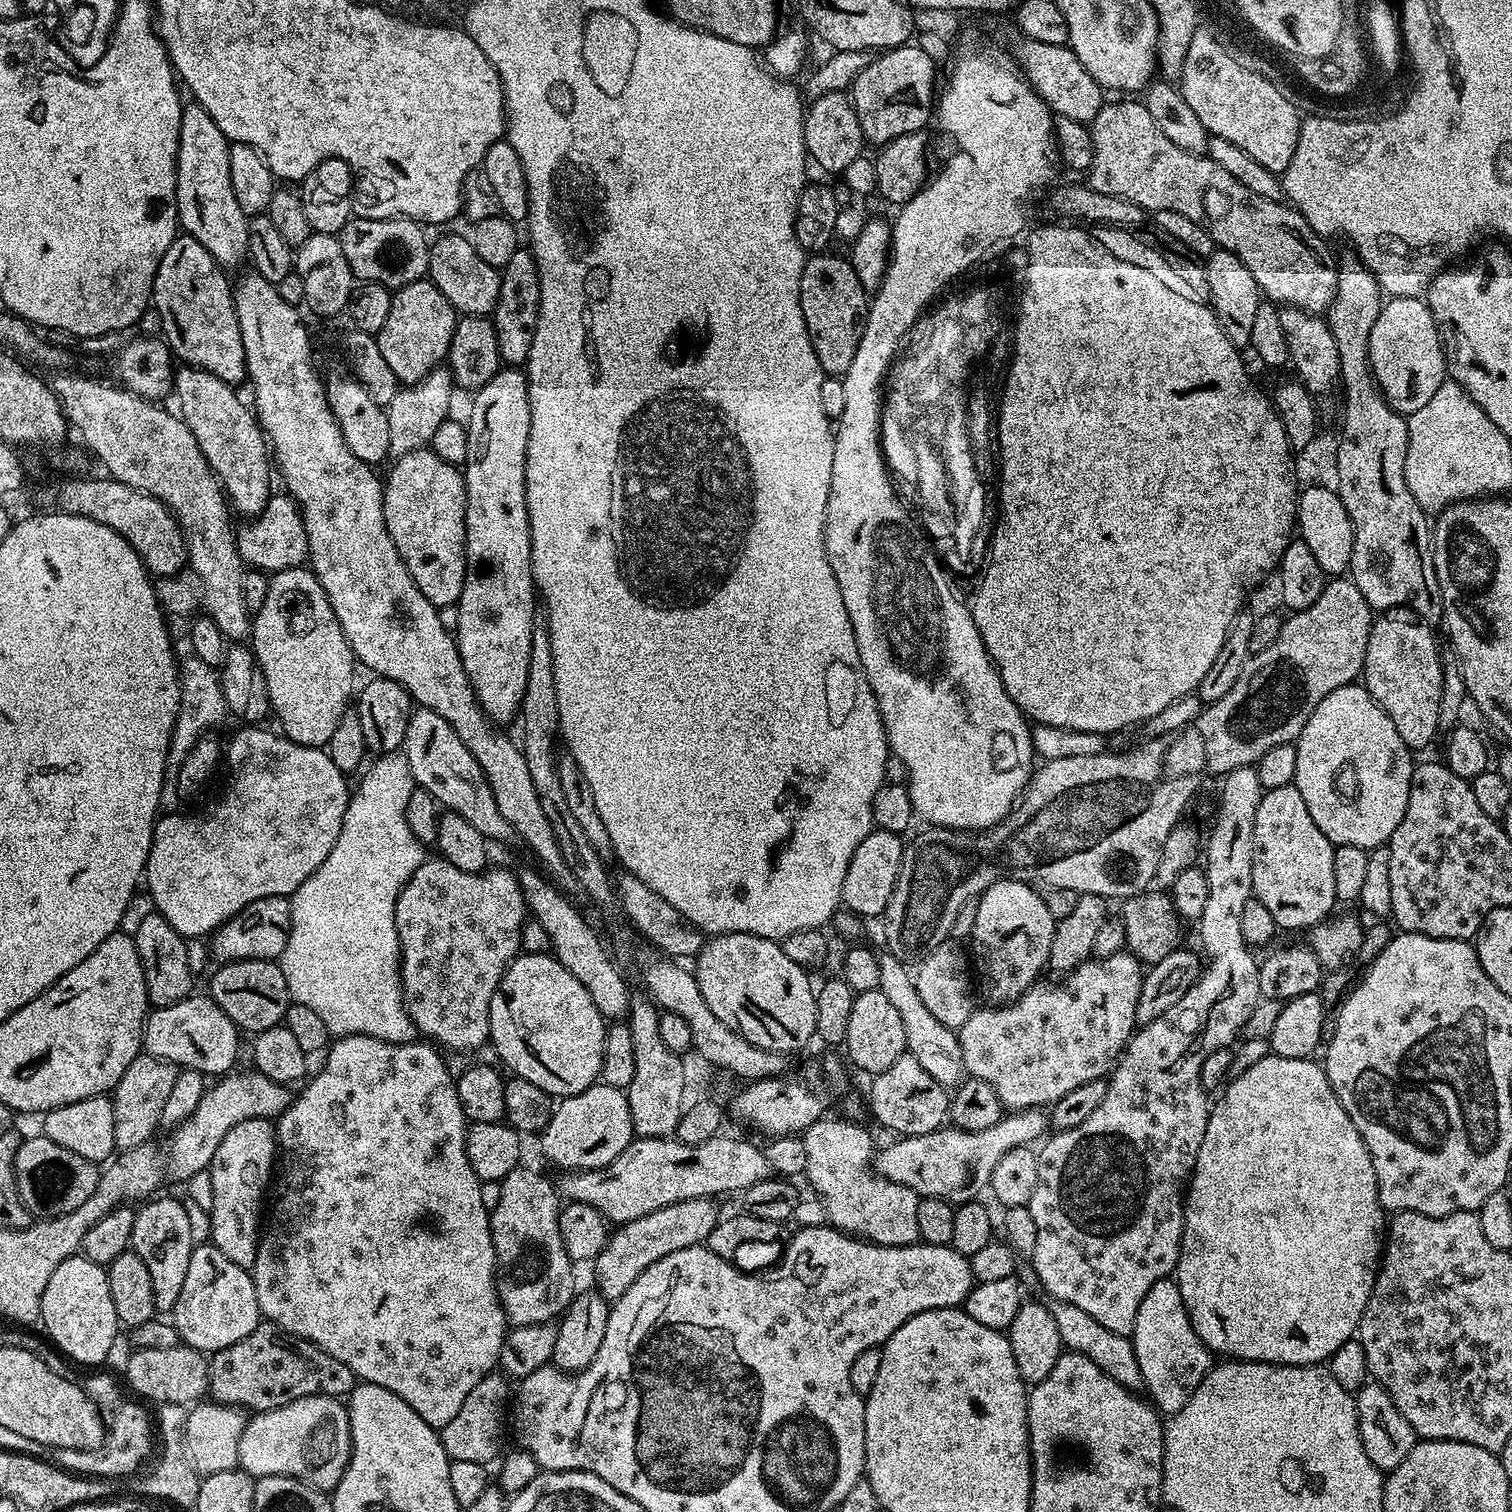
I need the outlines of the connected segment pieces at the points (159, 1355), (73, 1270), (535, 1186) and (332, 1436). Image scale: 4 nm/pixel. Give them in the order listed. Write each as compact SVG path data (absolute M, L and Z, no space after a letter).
M177 1346L166 1350L136 1348L129 1358L124 1372L128 1375L127 1387L137 1392L145 1401L153 1400L153 1405L183 1404L191 1406L205 1399L208 1391L209 1357L196 1348Z
M83 1254L66 1258L66 1262L62 1262L62 1266L50 1274L50 1282L46 1282L40 1303L40 1320L48 1331L47 1339L69 1361L77 1360L80 1364L102 1363L112 1352L118 1329L105 1265L90 1262Z
M527 1166L510 1170L500 1185L502 1198L490 1214L500 1308L509 1325L547 1324L572 1305L578 1291L576 1276L572 1273L574 1261L562 1240L562 1200L557 1185Z
M307 1396L269 1412L257 1412L245 1423L242 1440L238 1442L239 1467L249 1476L289 1476L326 1493L331 1493L338 1486L351 1457L352 1435L348 1410L345 1401L334 1396Z

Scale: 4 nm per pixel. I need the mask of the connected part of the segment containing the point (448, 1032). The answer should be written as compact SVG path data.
M425 859L424 864L414 870L396 903L404 1005L421 1037L431 1038L437 1045L445 1044L456 1052L472 1052L489 1043L490 1002L504 971L521 955L520 930L529 915L528 903L524 901L515 871L493 867L483 872L467 872L458 870L449 860L435 859Z

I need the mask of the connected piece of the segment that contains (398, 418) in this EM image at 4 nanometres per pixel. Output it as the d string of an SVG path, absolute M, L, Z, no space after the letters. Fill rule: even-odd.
M444 366L436 368L418 383L409 384L396 391L392 401L386 405L390 422L389 457L399 458L431 445L434 430L438 430L438 426L442 426L442 422L449 419L448 407L452 404L452 392L454 393L452 374Z

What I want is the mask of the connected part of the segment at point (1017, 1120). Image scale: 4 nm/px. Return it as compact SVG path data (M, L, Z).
M1039 1108L1005 1114L994 1126L990 1126L990 1130L971 1132L955 1126L941 1126L937 1132L930 1134L893 1139L896 1140L893 1144L875 1153L874 1167L882 1178L913 1188L921 1198L937 1196L953 1202L975 1200L983 1188L985 1191L989 1187L994 1166L998 1166L998 1158L1002 1158L1002 1154L1014 1148L1035 1145L1049 1128L1049 1117Z

